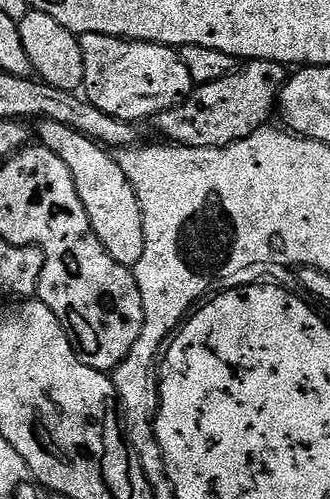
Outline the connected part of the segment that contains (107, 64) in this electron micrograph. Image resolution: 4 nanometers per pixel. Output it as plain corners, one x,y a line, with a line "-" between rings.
95,33
81,34
78,42
84,55
84,96
100,107
104,115
112,115
121,121
143,123
179,105
196,88
177,48
147,41
125,41
123,37

